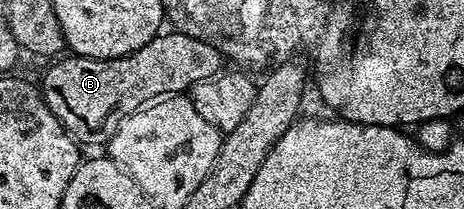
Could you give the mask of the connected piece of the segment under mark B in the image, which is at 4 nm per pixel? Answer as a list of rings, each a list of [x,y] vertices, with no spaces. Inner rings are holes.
[[[175,30],[166,32],[158,34],[150,42],[146,42],[146,46],[134,50],[129,56],[99,60],[98,58],[68,54],[55,62],[49,63],[52,65],[45,70],[44,81],[39,81],[38,87],[44,97],[46,106],[50,106],[52,113],[60,119],[62,126],[72,135],[72,139],[76,141],[77,145],[107,145],[109,133],[106,128],[104,132],[104,123],[107,120],[119,122],[125,116],[134,114],[146,104],[151,104],[173,94],[187,93],[195,84],[210,79],[225,67],[226,57],[215,43],[199,36],[187,36],[184,32]]]

